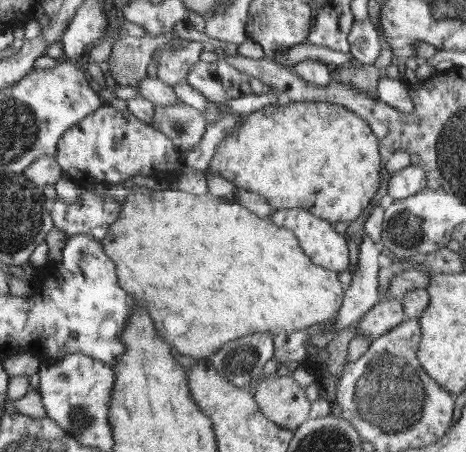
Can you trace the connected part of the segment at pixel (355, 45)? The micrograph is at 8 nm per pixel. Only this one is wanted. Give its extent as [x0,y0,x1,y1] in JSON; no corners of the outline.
[346,20,380,65]

